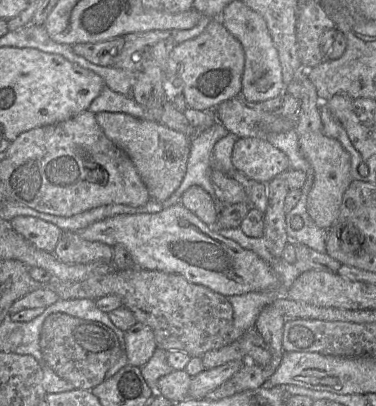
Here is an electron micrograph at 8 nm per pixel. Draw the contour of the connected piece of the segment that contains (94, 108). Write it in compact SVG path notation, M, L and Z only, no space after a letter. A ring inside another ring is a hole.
M106 85L92 101L88 110L95 115L99 112L117 112L130 114L137 118L146 118L145 108L137 104L130 95L112 91Z

